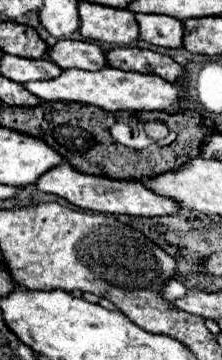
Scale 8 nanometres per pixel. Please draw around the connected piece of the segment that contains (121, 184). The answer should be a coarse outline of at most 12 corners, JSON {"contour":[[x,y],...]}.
{"contour":[[62,162],[36,188],[104,214],[168,216],[178,202]]}

